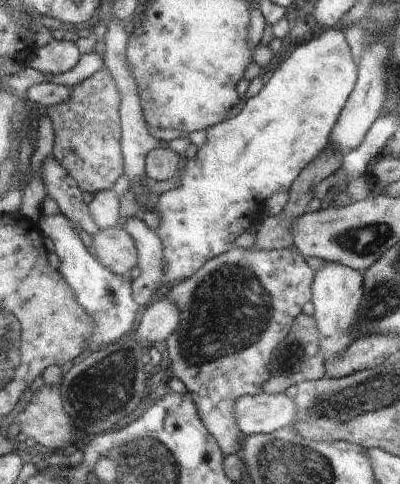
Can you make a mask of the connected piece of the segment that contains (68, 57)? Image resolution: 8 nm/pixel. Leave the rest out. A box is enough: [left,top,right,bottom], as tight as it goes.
[26,40,80,74]

